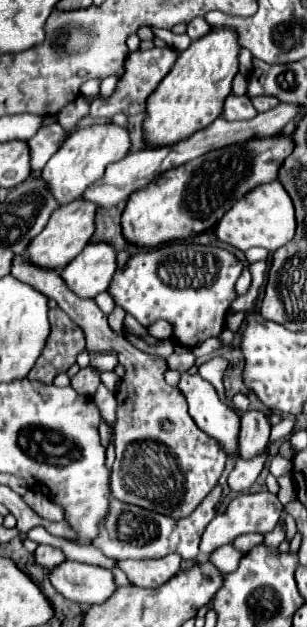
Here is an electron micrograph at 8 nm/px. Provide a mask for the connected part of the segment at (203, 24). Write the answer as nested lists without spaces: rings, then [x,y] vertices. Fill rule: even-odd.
[[[199,17],[199,19],[193,19],[191,23],[189,23],[189,27],[187,27],[187,35],[195,41],[195,39],[199,39],[199,37],[203,37],[203,35],[207,35],[211,31],[211,25],[203,19],[203,17]]]

